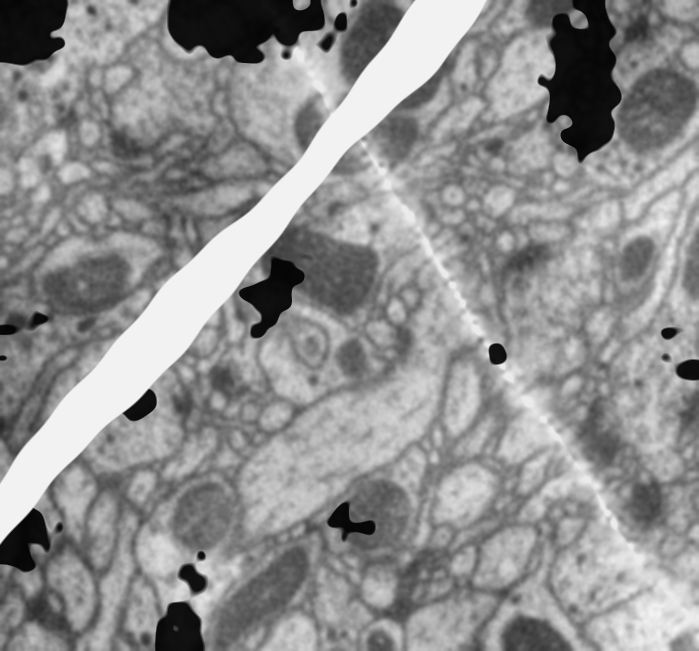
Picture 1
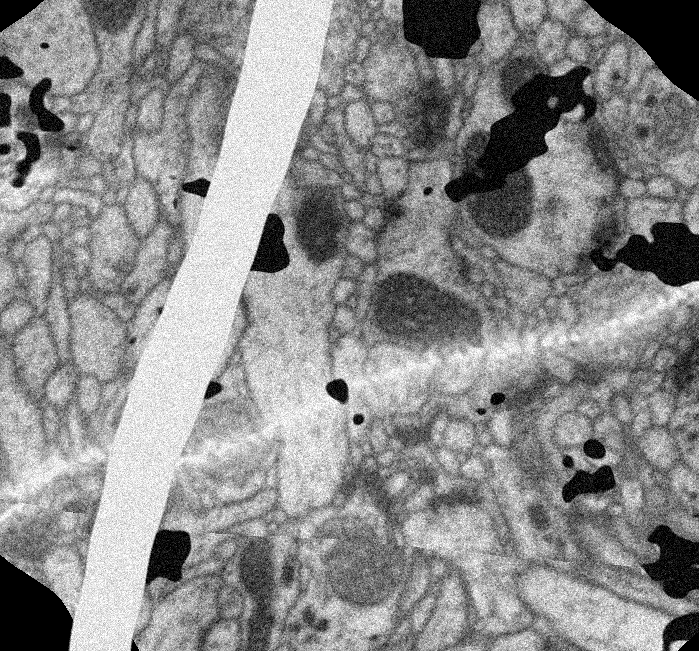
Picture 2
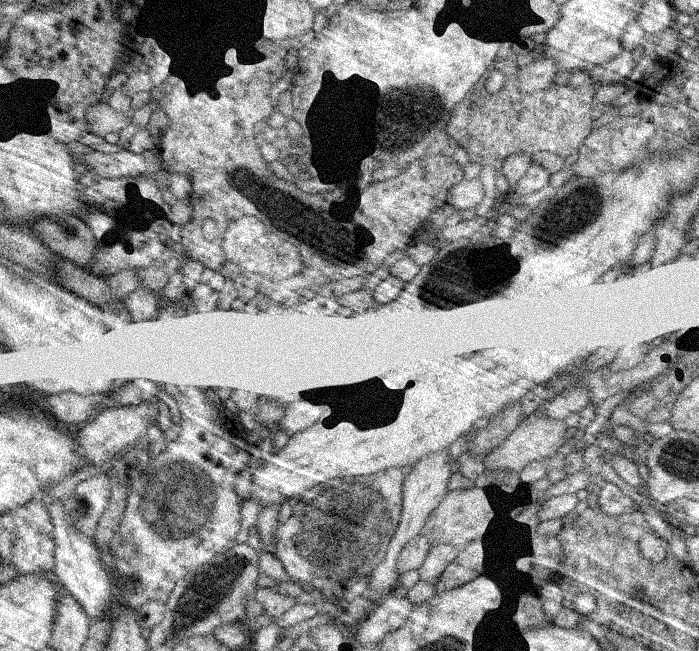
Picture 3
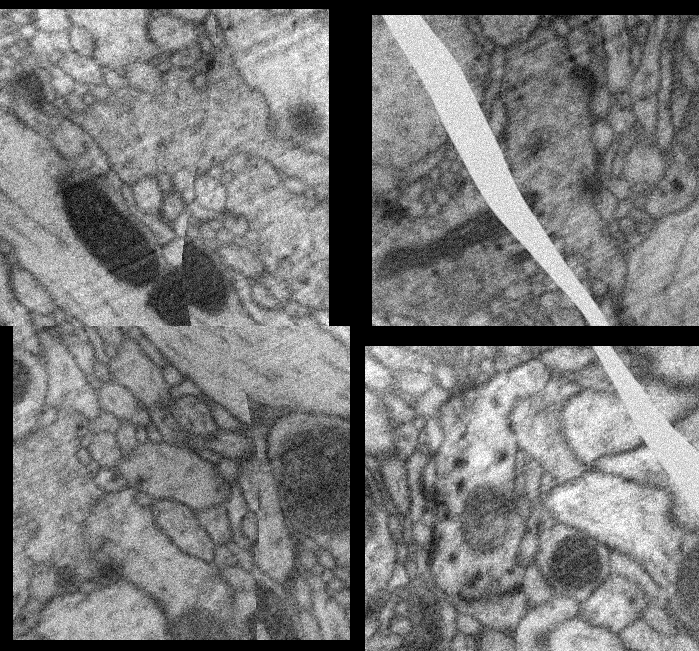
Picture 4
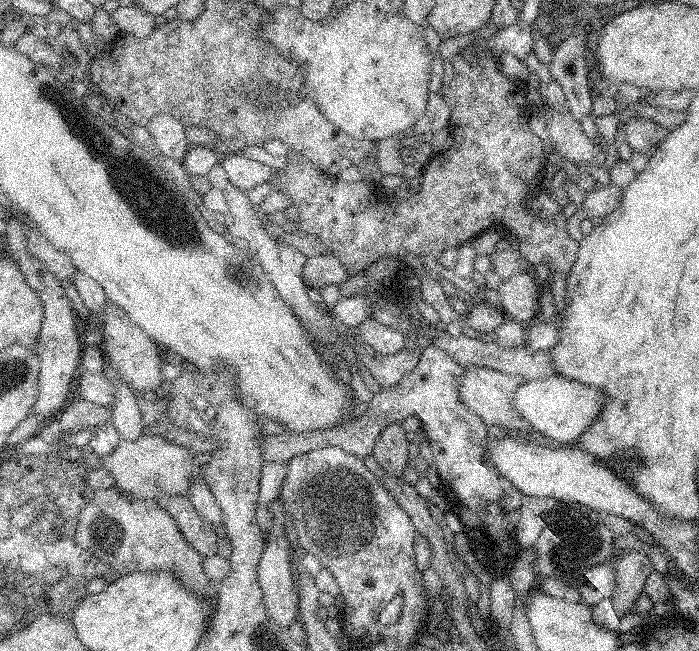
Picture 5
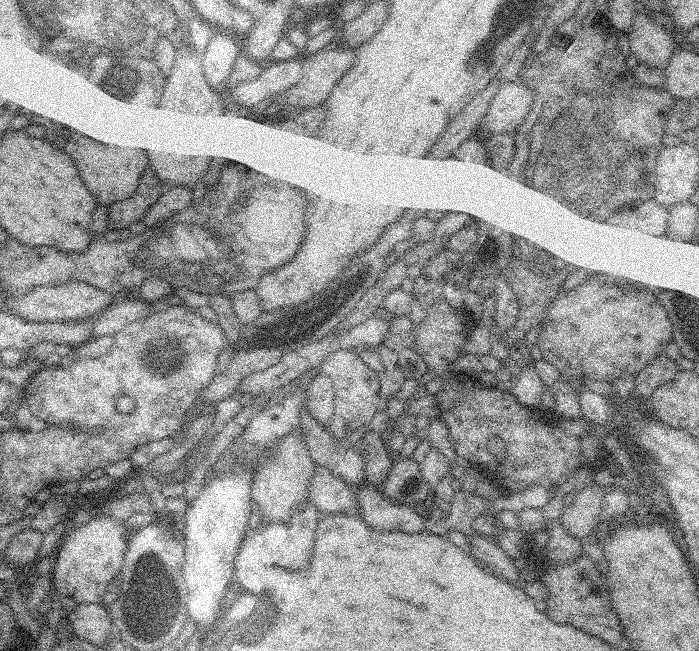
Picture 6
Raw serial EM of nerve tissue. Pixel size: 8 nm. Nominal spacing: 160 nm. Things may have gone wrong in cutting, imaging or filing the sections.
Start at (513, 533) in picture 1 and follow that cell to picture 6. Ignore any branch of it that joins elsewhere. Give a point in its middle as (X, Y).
(121, 215)

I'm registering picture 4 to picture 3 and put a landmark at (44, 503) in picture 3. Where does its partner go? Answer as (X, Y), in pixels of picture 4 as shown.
(612, 558)

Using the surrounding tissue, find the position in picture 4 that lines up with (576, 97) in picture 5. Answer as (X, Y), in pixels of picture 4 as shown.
(630, 95)

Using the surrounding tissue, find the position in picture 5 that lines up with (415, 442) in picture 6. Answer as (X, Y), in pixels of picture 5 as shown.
(466, 272)

